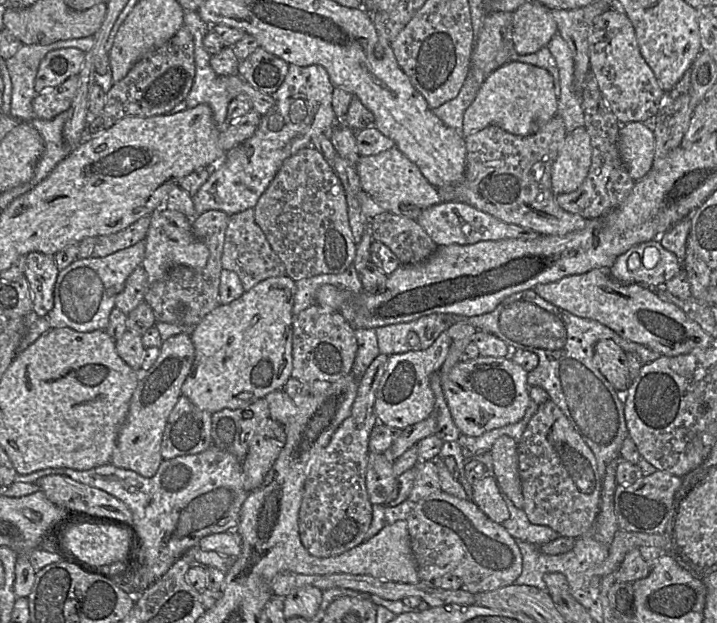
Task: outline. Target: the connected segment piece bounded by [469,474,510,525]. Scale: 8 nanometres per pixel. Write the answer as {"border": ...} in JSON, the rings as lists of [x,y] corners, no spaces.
{"border":[[[487,474],[476,481],[469,497],[479,509],[492,521],[502,525],[510,516],[508,507],[500,495],[500,489],[494,477]]]}

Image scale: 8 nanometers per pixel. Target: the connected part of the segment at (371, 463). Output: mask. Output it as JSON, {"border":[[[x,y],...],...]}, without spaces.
{"border":[[[368,454],[366,490],[372,505],[385,505],[396,486],[393,463],[384,454]]]}

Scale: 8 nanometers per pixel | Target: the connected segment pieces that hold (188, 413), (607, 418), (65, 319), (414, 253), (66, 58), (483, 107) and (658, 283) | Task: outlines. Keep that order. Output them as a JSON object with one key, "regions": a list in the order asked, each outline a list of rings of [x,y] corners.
{"regions":[[[[181,395],[167,419],[161,443],[162,458],[168,460],[178,456],[199,454],[212,445],[214,444],[211,436],[211,414],[198,409],[187,397]]],[[[525,290],[519,293],[516,293],[514,295],[509,296],[506,298],[503,302],[501,302],[493,311],[485,314],[481,314],[478,316],[471,316],[471,317],[466,317],[462,315],[455,315],[455,314],[434,314],[437,315],[438,317],[444,317],[442,320],[442,323],[446,322],[451,322],[453,323],[466,323],[469,324],[473,327],[475,327],[477,330],[482,330],[488,333],[491,333],[504,341],[511,349],[522,349],[522,350],[527,350],[535,353],[538,358],[539,358],[539,363],[537,367],[530,372],[528,372],[527,375],[527,383],[528,385],[531,386],[539,386],[543,388],[549,395],[549,399],[552,400],[565,414],[565,416],[568,418],[570,423],[572,424],[573,428],[576,430],[576,432],[580,435],[582,440],[585,442],[585,444],[590,448],[592,453],[594,454],[596,461],[597,461],[597,466],[598,466],[598,471],[601,477],[602,481],[602,476],[606,473],[607,467],[610,464],[614,464],[614,468],[616,471],[616,465],[618,462],[621,461],[620,459],[620,449],[623,444],[623,441],[628,437],[628,430],[626,426],[626,421],[625,421],[625,416],[624,416],[624,397],[622,392],[618,392],[612,385],[611,383],[605,378],[605,376],[600,372],[598,366],[597,366],[597,360],[596,360],[596,355],[595,355],[595,345],[597,342],[605,339],[611,339],[613,340],[616,344],[618,344],[625,352],[631,352],[634,353],[640,360],[642,364],[647,364],[650,363],[657,358],[661,356],[660,353],[642,345],[634,341],[630,341],[626,338],[621,337],[619,334],[617,334],[615,331],[612,329],[608,328],[607,326],[601,324],[600,322],[596,320],[592,320],[589,318],[584,318],[581,316],[577,316],[575,314],[572,314],[566,310],[563,310],[550,302],[546,301],[543,299],[541,296],[539,296],[534,290]]],[[[140,241],[104,257],[77,258],[59,270],[53,291],[53,308],[46,316],[50,328],[68,327],[77,332],[106,330],[117,294],[124,289],[134,269],[141,266],[144,256],[145,242]]],[[[388,211],[370,220],[369,229],[373,239],[390,248],[402,265],[420,263],[438,248],[417,220]]],[[[65,47],[48,52],[42,59],[35,78],[35,90],[39,93],[62,84],[73,75],[78,75],[84,61],[86,53],[75,47]]],[[[511,61],[493,71],[482,83],[466,109],[462,136],[466,137],[495,125],[518,135],[535,133],[558,112],[558,95],[552,75],[544,68],[520,61]]],[[[655,239],[631,247],[615,260],[607,272],[619,282],[660,288],[681,269],[682,260]]]]}

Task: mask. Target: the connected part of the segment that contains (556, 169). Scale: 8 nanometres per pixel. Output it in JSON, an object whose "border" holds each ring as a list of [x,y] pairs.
{"border":[[[585,127],[567,133],[552,167],[553,192],[561,195],[576,190],[588,175],[591,157],[591,140]]]}

